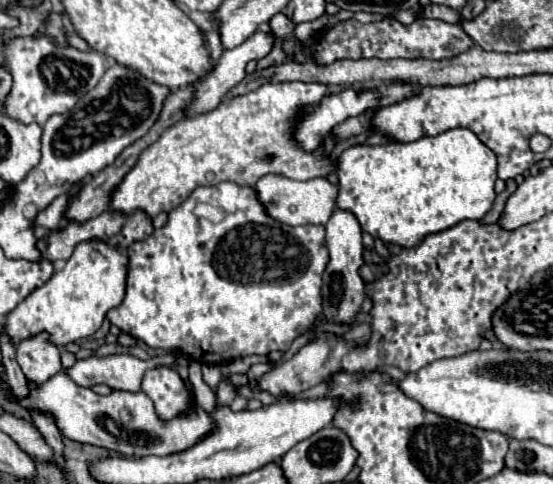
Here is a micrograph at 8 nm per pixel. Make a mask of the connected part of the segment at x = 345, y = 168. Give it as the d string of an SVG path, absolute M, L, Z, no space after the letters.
M453 128L453 130L447 130L439 136L423 136L415 142L409 142L409 144L399 144L399 142L387 142L387 144L381 144L381 146L351 146L347 148L341 156L339 156L339 162L337 162L337 176L339 176L339 194L335 198L335 206L339 210L347 210L351 214L355 214L355 218L359 220L359 226L363 232L371 234L373 238L379 238L383 244L397 244L397 246L403 246L403 248L409 248L409 246L415 246L419 244L427 234L435 234L435 232L441 232L441 230L447 230L463 220L481 220L493 206L493 200L495 200L495 180L497 180L497 158L495 154L467 128Z

